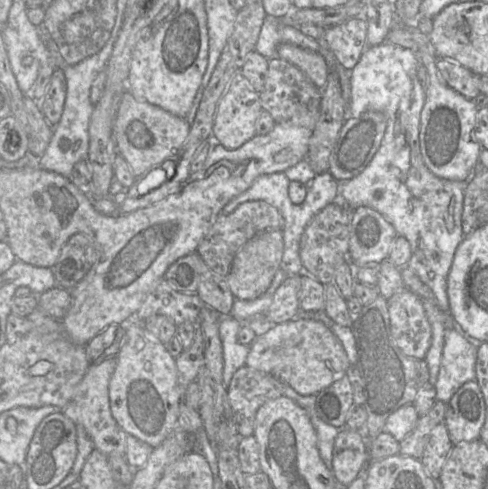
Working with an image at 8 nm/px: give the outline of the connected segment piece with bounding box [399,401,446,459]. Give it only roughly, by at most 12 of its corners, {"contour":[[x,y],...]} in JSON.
{"contour":[[436,401],[399,442],[399,454],[421,459],[432,430],[444,422]]}

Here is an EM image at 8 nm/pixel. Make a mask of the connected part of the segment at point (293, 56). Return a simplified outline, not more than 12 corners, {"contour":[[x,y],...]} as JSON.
{"contour":[[283,43],[277,55],[302,70],[320,90],[329,66],[320,53]]}

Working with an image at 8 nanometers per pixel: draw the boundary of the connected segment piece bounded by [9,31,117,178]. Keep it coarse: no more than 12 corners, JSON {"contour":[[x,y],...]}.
{"contour":[[117,36],[93,56],[58,68],[66,79],[60,121],[41,157],[26,166],[69,177],[87,160],[94,109],[90,88],[105,69]]}

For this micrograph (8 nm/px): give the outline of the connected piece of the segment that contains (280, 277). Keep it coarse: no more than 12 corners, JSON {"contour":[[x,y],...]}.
{"contour":[[279,268],[269,288],[254,300],[235,298],[230,312],[237,320],[263,314],[287,277]]}

